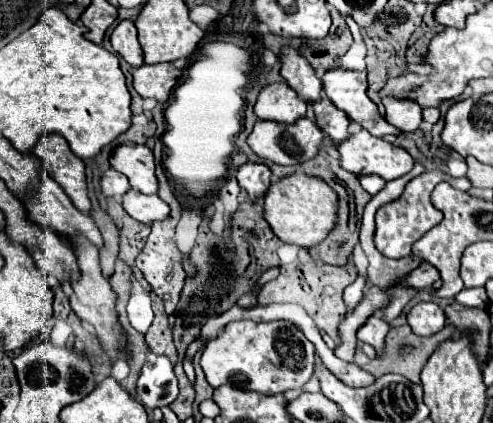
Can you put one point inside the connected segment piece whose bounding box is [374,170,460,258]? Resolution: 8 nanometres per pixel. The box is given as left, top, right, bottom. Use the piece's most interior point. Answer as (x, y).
(399, 224)

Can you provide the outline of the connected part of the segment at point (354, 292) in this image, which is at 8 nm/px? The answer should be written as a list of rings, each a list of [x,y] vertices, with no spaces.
[[[358,274],[358,278],[344,290],[344,302],[346,302],[346,306],[348,306],[350,310],[362,300],[364,286],[366,286],[366,276],[364,276],[364,274]]]

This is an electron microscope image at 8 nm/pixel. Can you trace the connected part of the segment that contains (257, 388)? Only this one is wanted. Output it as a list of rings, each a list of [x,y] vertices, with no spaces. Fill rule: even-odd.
[[[238,320],[224,326],[222,334],[210,340],[202,352],[200,364],[212,388],[230,384],[240,390],[252,390],[266,396],[302,388],[314,370],[314,346],[290,322],[252,322]]]

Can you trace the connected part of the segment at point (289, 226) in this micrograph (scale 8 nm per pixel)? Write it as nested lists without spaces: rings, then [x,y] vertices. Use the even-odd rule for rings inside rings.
[[[292,174],[274,182],[264,198],[264,218],[272,232],[288,244],[310,248],[320,244],[336,224],[336,192],[320,178]]]

